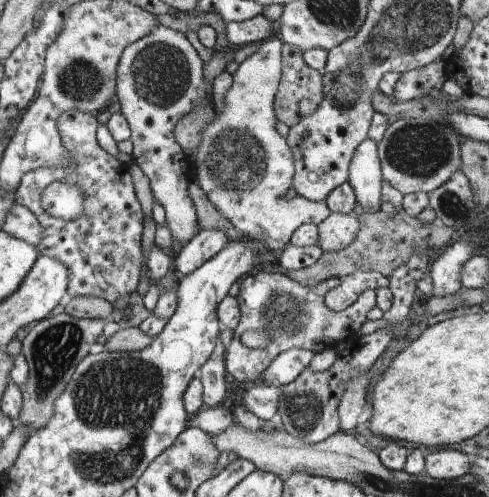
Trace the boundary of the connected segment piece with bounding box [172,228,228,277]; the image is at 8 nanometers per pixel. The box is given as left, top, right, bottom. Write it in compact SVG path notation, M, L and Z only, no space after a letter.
M214 228L201 229L179 253L174 255L172 269L175 269L180 277L190 274L212 257L216 257L227 243L228 238L224 232Z

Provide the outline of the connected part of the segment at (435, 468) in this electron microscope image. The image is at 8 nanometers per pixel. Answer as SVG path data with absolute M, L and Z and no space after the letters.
M434 450L425 456L425 472L434 479L457 479L470 472L470 462L464 452Z

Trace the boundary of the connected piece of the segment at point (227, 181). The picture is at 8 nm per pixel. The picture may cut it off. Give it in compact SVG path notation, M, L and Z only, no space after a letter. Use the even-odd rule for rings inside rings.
M270 38L252 54L239 64L233 74L230 89L224 94L224 110L215 113L214 120L202 133L200 146L194 154L196 162L196 181L206 192L210 202L230 220L238 232L252 240L266 244L268 249L278 253L291 242L292 234L305 223L314 223L318 226L331 213L326 200L314 202L300 196L286 198L292 176L294 176L294 158L289 142L276 130L275 97L279 92L279 85L283 76L282 39Z

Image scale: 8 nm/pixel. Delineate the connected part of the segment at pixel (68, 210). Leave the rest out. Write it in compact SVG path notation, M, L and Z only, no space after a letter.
M54 181L44 189L43 208L54 218L76 222L84 214L87 201L84 192L78 186L66 181Z

